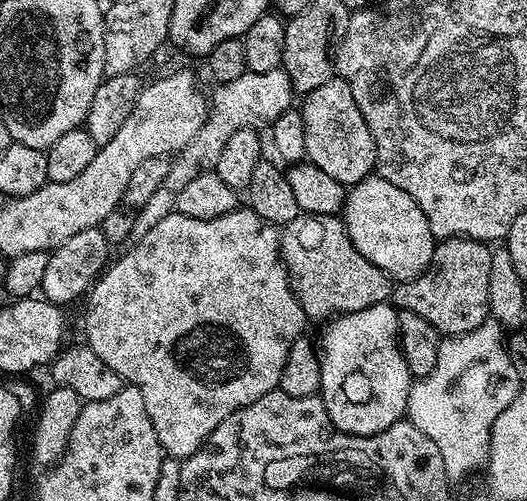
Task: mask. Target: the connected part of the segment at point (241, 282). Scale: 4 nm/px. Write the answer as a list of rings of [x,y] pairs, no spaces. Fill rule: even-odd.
[[[172,212],[167,215],[167,219],[163,219],[159,223],[155,223],[155,227],[151,227],[151,231],[147,231],[147,235],[136,238],[128,246],[129,250],[118,259],[117,262],[110,264],[108,268],[101,273],[96,281],[93,282],[87,296],[84,298],[85,303],[85,337],[84,340],[93,348],[95,355],[99,355],[99,359],[103,359],[103,363],[107,363],[107,367],[111,367],[111,371],[115,371],[120,375],[122,382],[134,385],[139,391],[139,395],[143,395],[143,403],[147,407],[147,415],[151,415],[151,427],[155,427],[155,435],[159,435],[159,443],[162,450],[170,458],[184,459],[192,455],[199,446],[211,435],[211,431],[215,431],[215,427],[219,427],[219,423],[223,423],[223,419],[227,419],[227,415],[231,415],[236,409],[242,409],[244,405],[255,403],[255,399],[259,399],[263,395],[274,392],[280,386],[281,376],[283,375],[283,363],[287,363],[287,351],[291,351],[291,343],[295,343],[297,337],[302,336],[304,325],[307,325],[307,318],[303,307],[299,303],[297,296],[293,294],[293,288],[289,282],[289,272],[285,269],[265,269],[261,265],[261,261],[265,261],[265,255],[243,255],[243,253],[235,253],[235,243],[231,243],[231,237],[219,237],[219,219],[191,219],[191,215],[183,215],[179,212]]]

